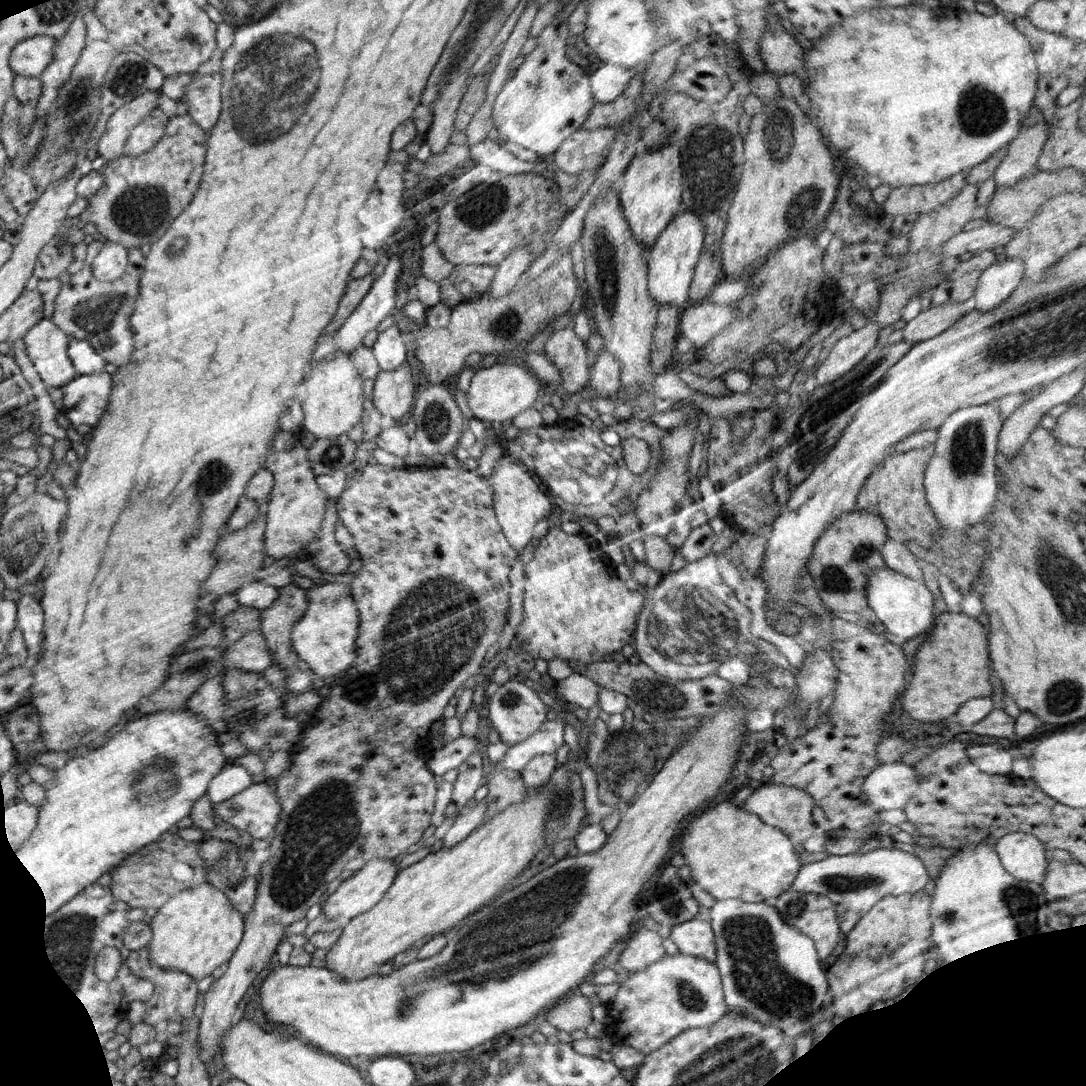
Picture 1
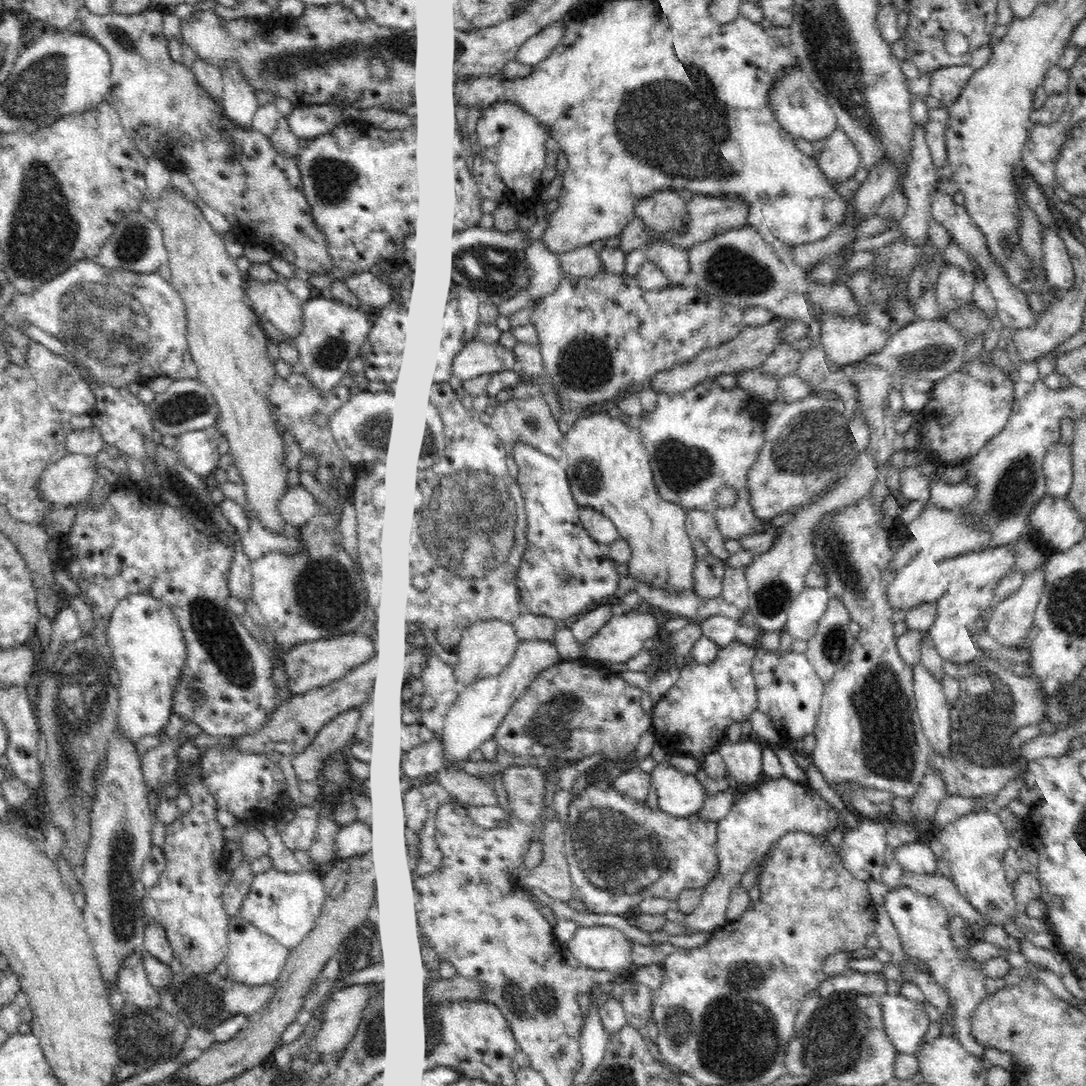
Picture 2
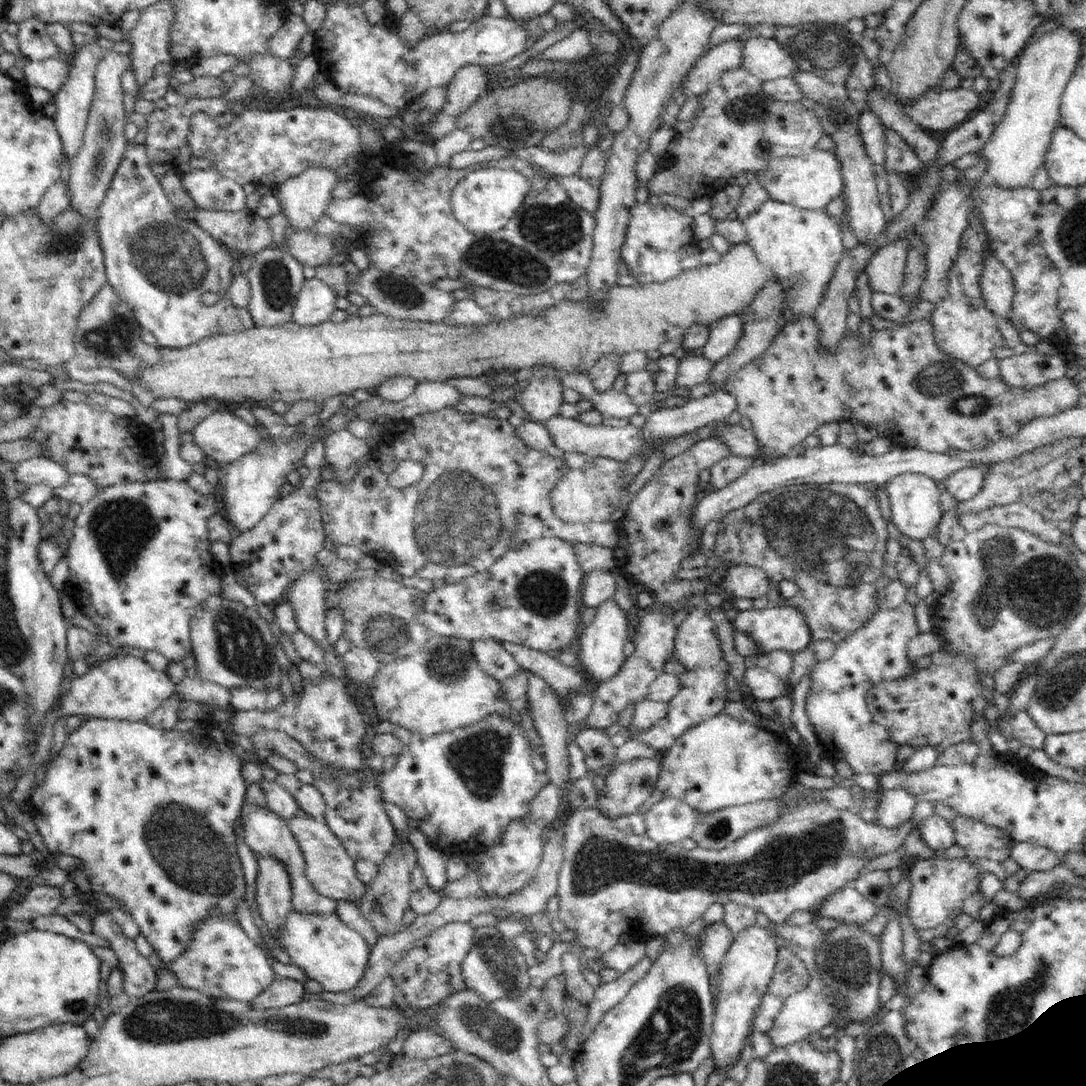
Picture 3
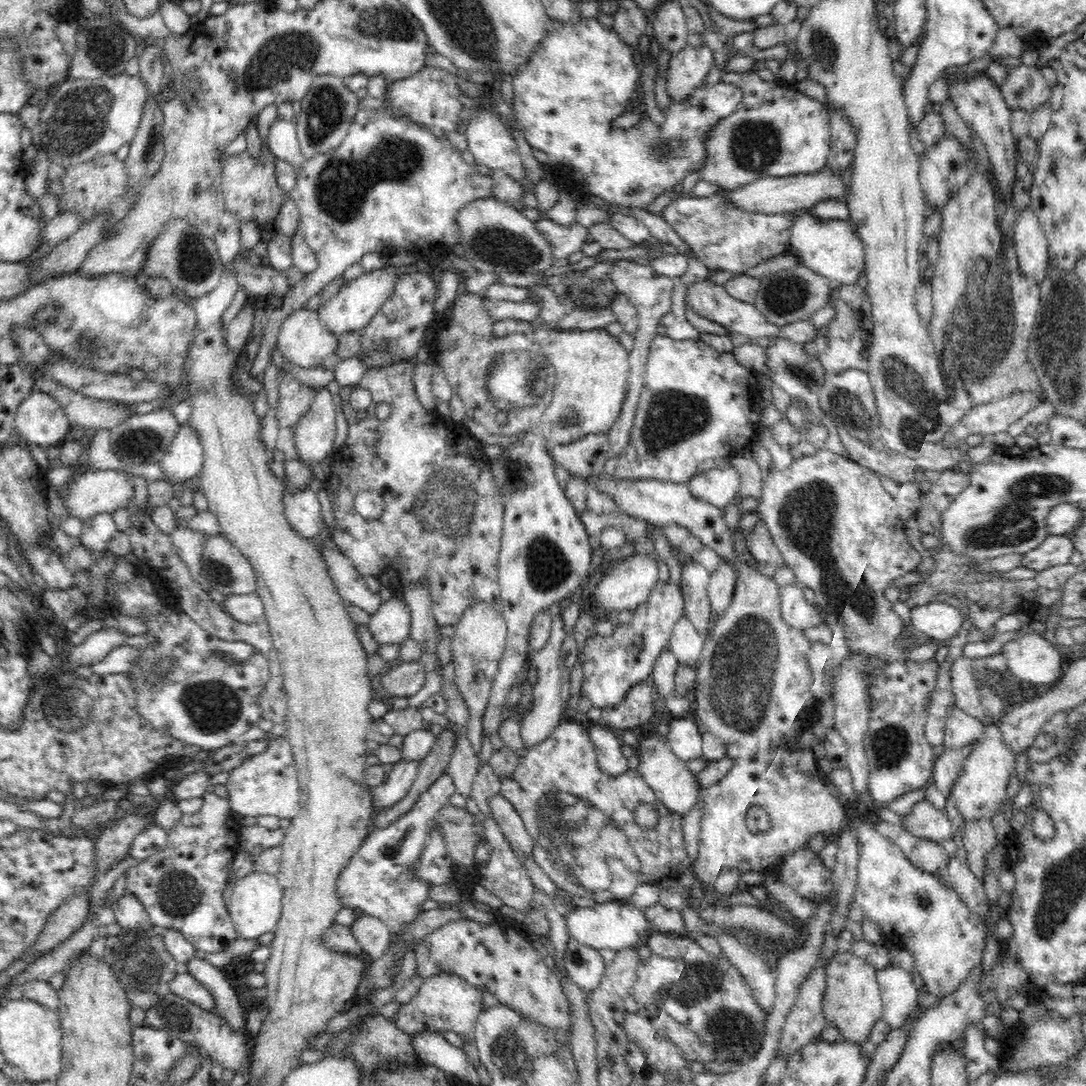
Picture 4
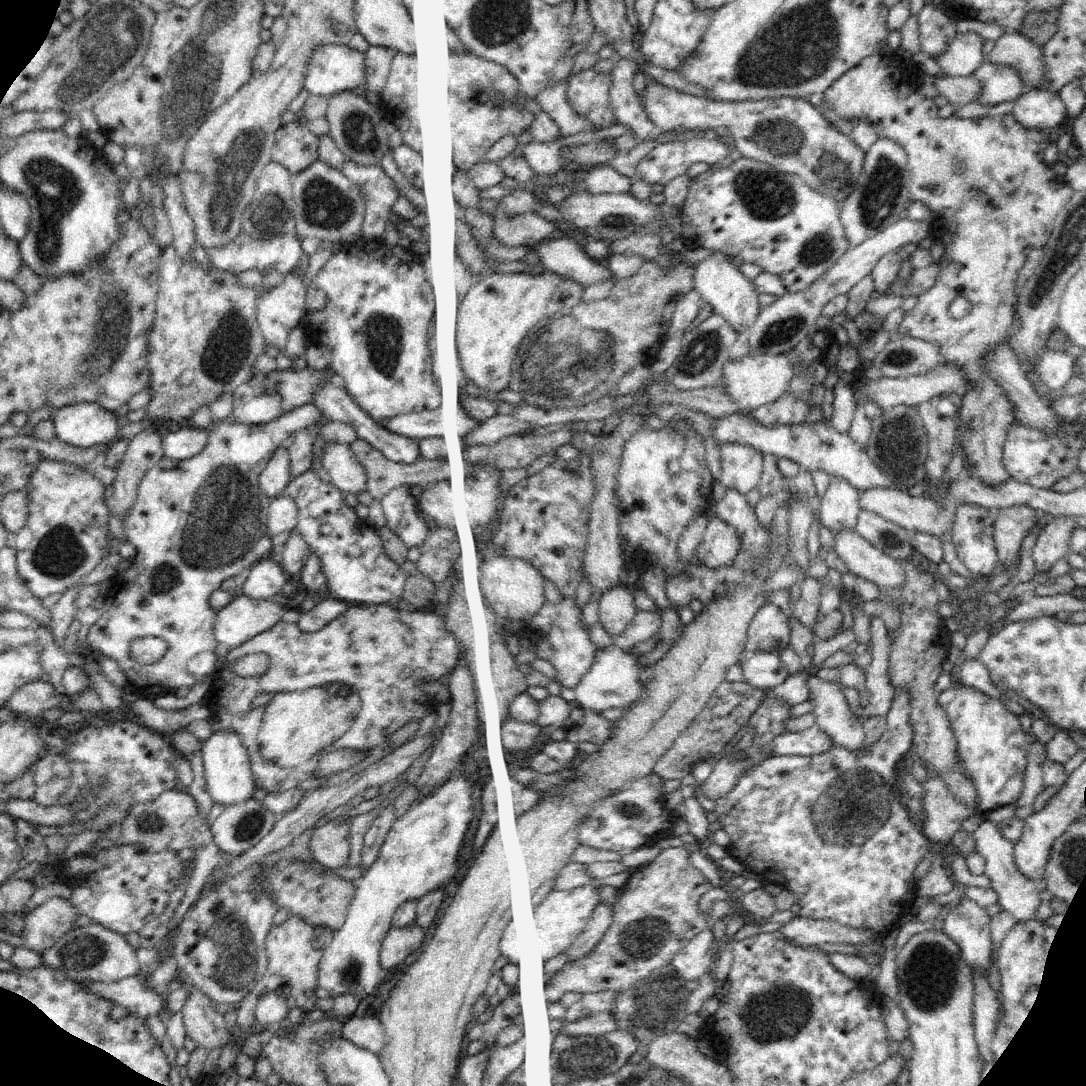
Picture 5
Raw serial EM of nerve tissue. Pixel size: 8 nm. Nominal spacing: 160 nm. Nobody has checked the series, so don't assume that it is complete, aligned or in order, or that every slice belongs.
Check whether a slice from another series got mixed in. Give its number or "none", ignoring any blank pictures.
1

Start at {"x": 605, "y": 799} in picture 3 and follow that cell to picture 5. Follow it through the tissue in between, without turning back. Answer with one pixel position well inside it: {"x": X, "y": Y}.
{"x": 273, "y": 478}

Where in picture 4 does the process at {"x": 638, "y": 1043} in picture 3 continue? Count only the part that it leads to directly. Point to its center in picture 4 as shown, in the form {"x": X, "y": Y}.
{"x": 1000, "y": 518}

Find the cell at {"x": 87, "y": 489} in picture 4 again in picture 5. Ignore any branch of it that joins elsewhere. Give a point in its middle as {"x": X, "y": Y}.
{"x": 860, "y": 557}

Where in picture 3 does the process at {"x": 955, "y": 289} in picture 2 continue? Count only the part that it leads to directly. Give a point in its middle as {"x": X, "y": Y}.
{"x": 427, "y": 1045}

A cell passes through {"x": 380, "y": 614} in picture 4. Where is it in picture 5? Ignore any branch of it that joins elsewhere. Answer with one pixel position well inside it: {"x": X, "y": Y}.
{"x": 615, "y": 608}

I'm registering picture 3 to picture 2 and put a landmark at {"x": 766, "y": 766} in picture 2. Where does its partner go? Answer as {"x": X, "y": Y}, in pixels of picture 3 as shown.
{"x": 789, "y": 713}

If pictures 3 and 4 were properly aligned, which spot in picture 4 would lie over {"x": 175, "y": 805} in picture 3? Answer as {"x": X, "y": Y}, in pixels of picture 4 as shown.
{"x": 618, "y": 148}

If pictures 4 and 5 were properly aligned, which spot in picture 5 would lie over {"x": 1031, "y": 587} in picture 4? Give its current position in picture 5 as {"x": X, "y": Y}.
{"x": 11, "y": 330}

